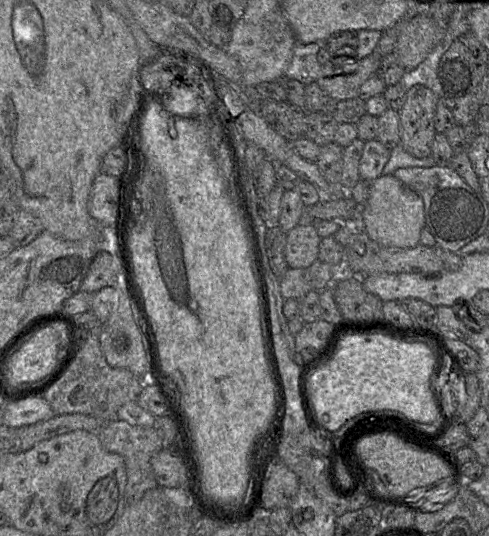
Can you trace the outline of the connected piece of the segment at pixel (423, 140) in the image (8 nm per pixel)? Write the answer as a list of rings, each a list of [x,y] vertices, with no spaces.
[[[417,84],[407,90],[406,100],[400,109],[400,145],[416,158],[431,156],[432,144],[437,134],[435,115],[439,96],[426,86]]]

